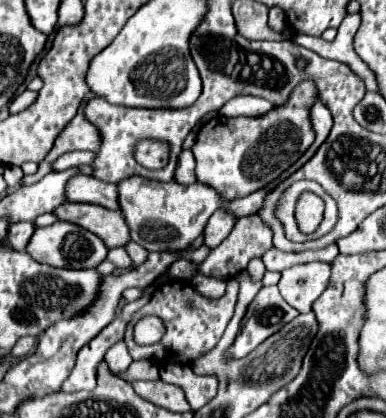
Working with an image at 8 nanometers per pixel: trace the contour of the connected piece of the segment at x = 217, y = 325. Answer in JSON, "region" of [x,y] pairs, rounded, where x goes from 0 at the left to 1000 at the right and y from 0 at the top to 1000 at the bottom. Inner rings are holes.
{"region":[[[435,672],[425,682],[415,682],[389,725],[373,730],[347,758],[342,768],[332,773],[326,782],[326,825],[337,835],[337,849],[342,859],[404,859],[415,868],[430,868],[430,864],[466,864],[466,868],[492,868],[497,859],[508,859],[513,849],[544,840],[565,811],[575,806],[580,797],[580,782],[591,778],[601,749],[606,749],[606,725],[611,725],[611,706],[617,706],[617,672],[591,672],[591,687],[585,687],[585,706],[575,715],[528,715],[518,711],[497,687],[492,677],[482,672]],[[378,754],[404,754],[420,763],[425,782],[430,782],[430,797],[425,806],[415,811],[415,821],[404,825],[358,825],[342,806],[342,787],[347,778],[363,768],[363,758],[378,758]],[[518,797],[565,797],[565,801],[518,801]]]}

